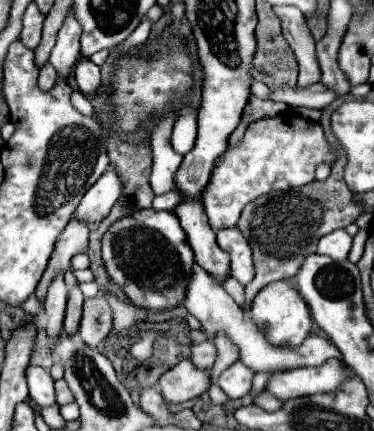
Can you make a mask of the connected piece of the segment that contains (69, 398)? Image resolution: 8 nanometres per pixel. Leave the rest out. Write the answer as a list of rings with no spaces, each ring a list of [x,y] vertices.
[[[56,380],[56,400],[58,400],[60,406],[74,402],[74,394],[70,392],[70,388],[64,380]]]

